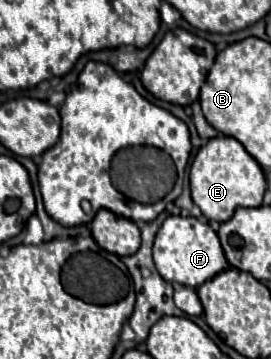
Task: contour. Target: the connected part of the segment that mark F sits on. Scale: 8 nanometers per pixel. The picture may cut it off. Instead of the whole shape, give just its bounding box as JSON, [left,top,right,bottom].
[153,216,229,288]

